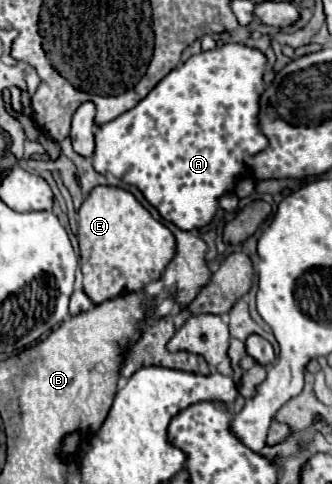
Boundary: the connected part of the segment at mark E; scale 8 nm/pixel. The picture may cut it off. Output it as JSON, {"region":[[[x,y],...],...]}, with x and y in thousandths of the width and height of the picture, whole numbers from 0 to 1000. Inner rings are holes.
{"region":[[[286,386],[232,444],[250,601],[286,630],[431,601],[443,585],[491,572],[491,556],[503,556],[503,539],[527,523],[527,490],[395,399],[358,386]]]}

